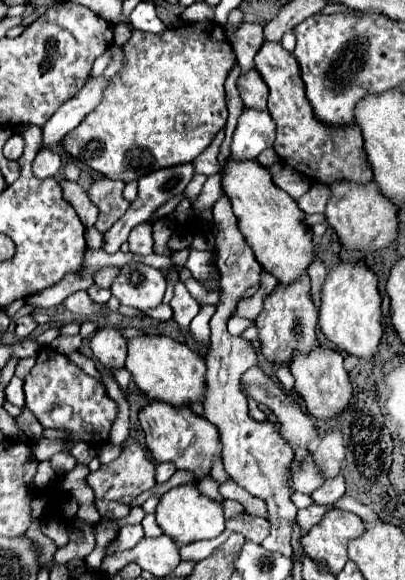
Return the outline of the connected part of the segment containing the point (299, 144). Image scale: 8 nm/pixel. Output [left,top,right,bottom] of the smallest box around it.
[255,41,373,185]

